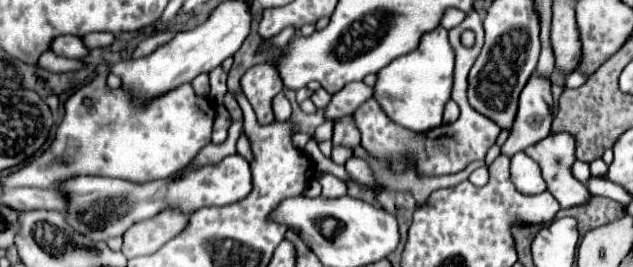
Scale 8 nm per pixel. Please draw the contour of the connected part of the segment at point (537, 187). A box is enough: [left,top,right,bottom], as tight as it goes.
[511,152,547,194]

